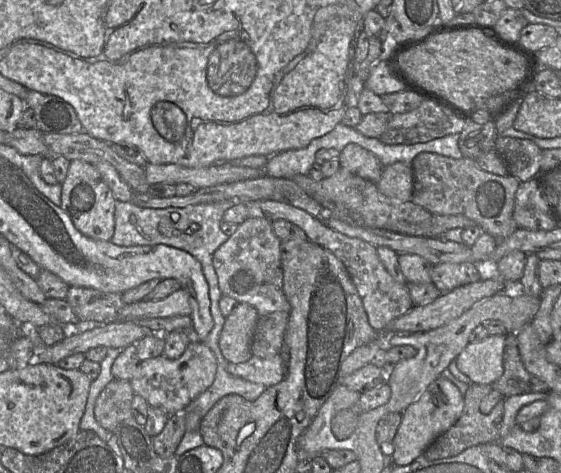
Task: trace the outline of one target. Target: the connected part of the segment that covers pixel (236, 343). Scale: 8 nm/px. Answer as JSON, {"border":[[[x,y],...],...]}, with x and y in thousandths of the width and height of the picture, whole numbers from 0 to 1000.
{"border":[[[424,641],[403,670],[390,712],[390,736],[408,767],[437,767],[451,753],[447,727],[462,668],[451,647]]]}

